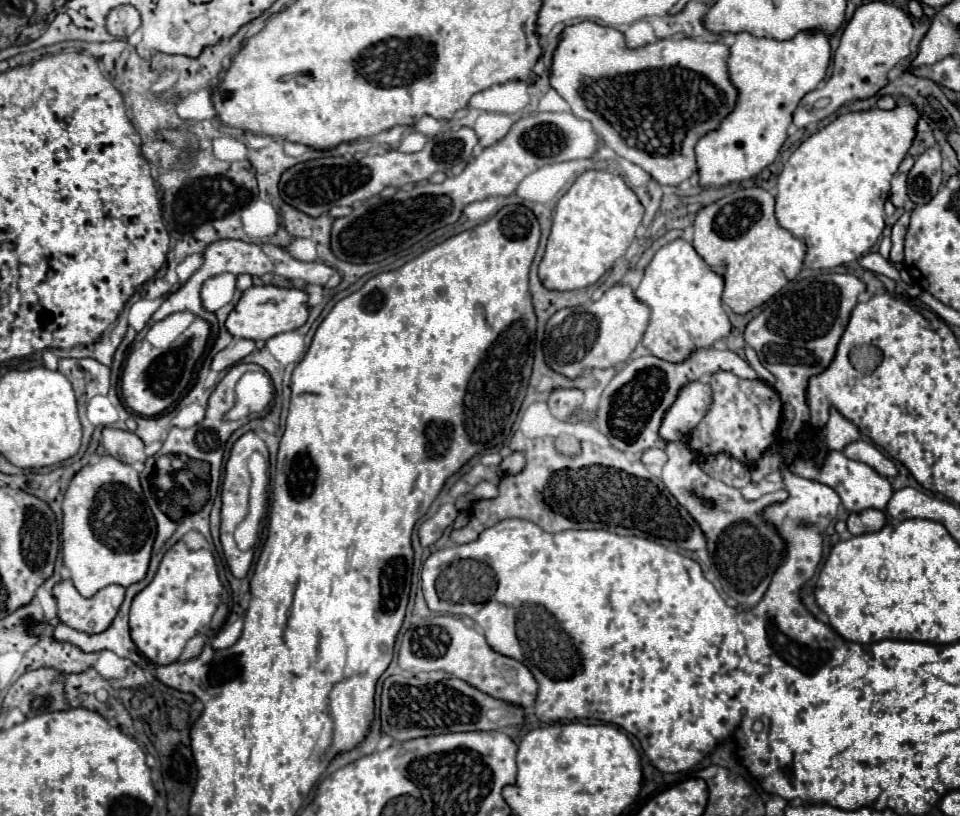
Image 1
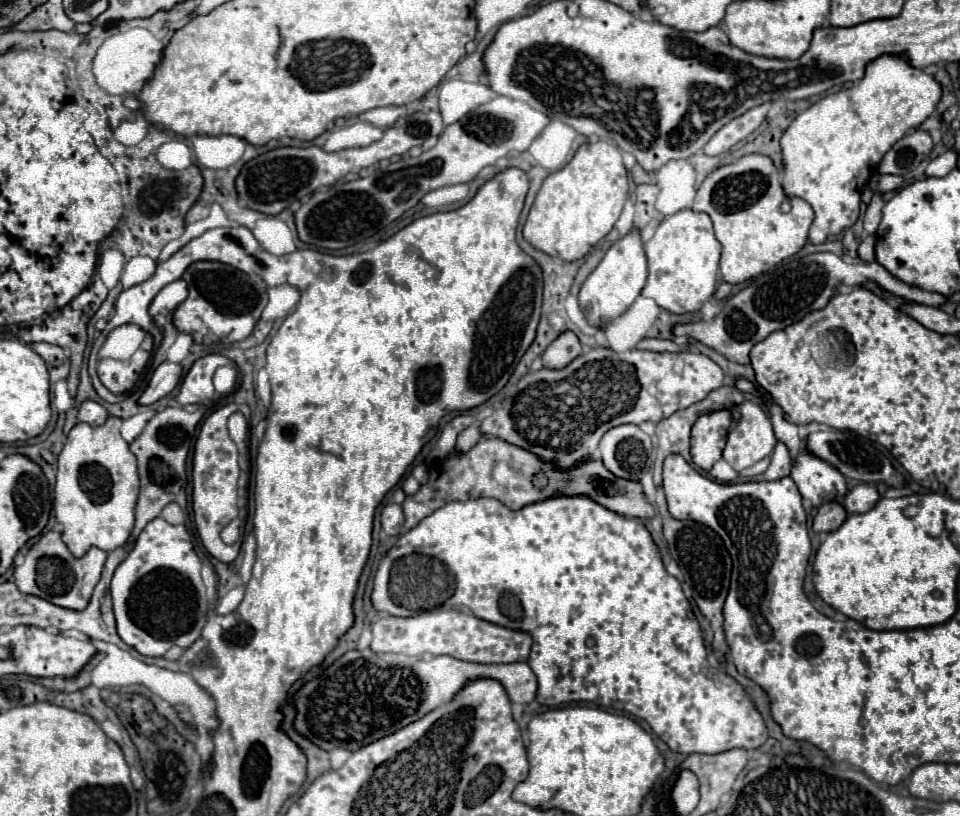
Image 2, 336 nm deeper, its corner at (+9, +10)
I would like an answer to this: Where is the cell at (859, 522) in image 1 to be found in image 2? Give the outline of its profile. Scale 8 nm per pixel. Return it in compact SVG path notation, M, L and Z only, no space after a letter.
M825 503L825 505L819 507L819 511L813 519L813 531L815 533L835 531L843 525L845 519L847 519L847 513L839 503Z

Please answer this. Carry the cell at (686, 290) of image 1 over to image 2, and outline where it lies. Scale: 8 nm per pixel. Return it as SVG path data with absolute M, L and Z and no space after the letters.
M683 209L663 219L655 235L645 243L645 253L649 261L649 277L641 293L655 299L659 307L671 313L699 311L715 293L721 243L715 239L713 223L707 213Z

